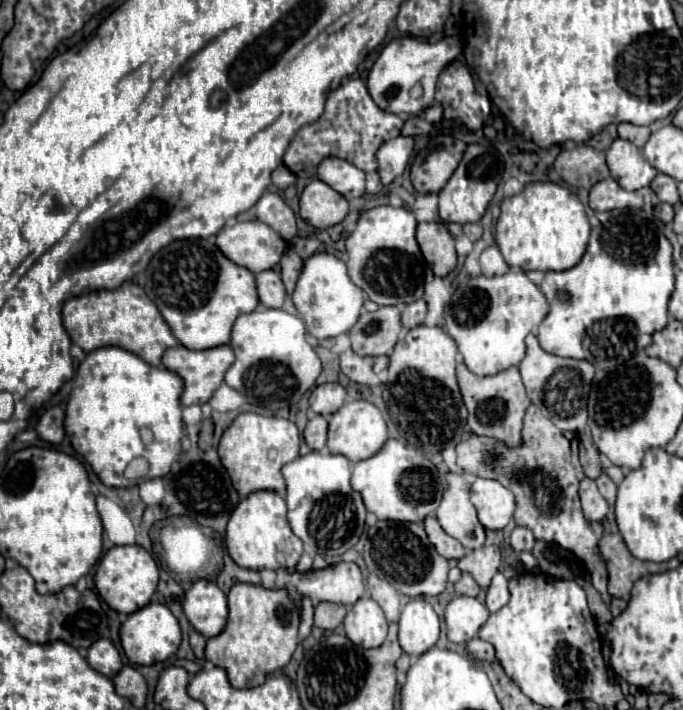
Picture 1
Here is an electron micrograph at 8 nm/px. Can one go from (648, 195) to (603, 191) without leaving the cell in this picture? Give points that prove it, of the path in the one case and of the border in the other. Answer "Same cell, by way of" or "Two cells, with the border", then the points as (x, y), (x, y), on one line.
Same cell, by way of (640, 193), (614, 196)

